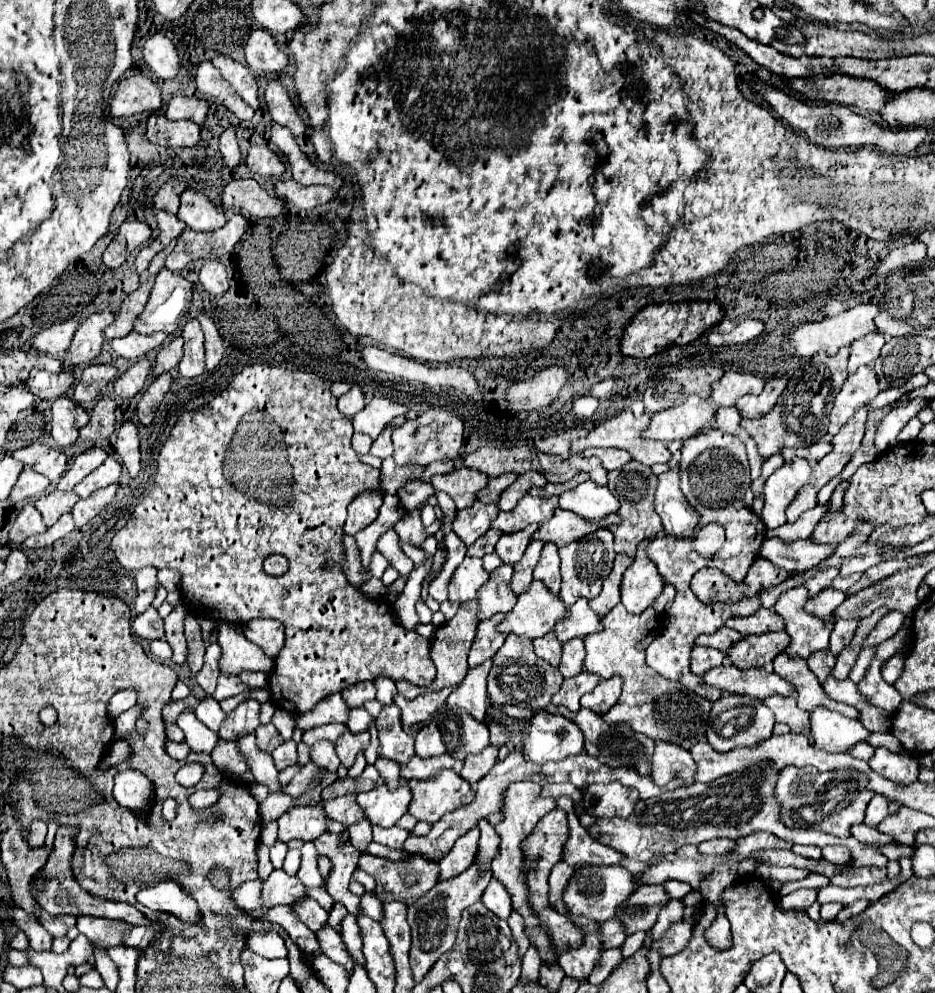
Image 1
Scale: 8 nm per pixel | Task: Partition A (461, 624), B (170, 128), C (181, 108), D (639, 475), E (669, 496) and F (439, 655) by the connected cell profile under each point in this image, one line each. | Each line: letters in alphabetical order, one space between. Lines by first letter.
A F
B
C
D
E

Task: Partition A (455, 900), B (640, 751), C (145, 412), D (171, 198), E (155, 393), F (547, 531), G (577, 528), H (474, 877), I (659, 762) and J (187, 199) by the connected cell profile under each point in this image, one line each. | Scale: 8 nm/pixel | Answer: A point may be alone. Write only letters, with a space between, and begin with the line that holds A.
A H
B
C E
D
F G
I
J

